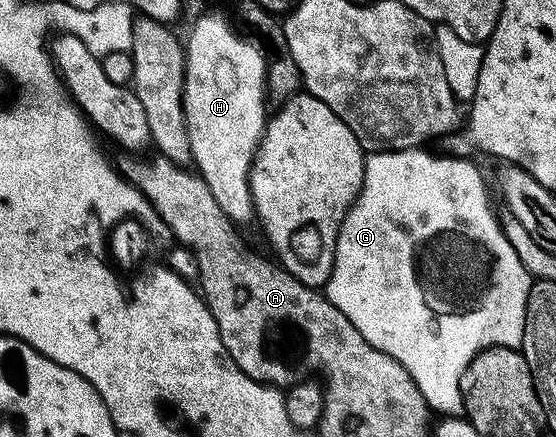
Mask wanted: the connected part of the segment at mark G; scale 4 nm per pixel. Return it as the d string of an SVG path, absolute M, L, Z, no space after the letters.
M406 148L403 150L382 150L373 152L365 159L365 175L361 190L357 193L352 206L341 221L339 236L335 244L333 271L329 281L323 287L325 297L359 328L363 340L379 352L387 352L411 376L425 397L426 407L430 411L438 410L441 416L461 416L465 412L465 404L461 401L461 374L471 364L471 360L481 350L489 346L520 347L523 340L523 324L525 323L525 305L527 292L531 285L531 275L523 268L523 260L519 260L515 248L511 248L511 240L507 240L502 219L497 219L493 206L489 203L489 190L485 187L485 178L481 170L473 162L465 158L444 158L441 154L428 154L425 148Z

